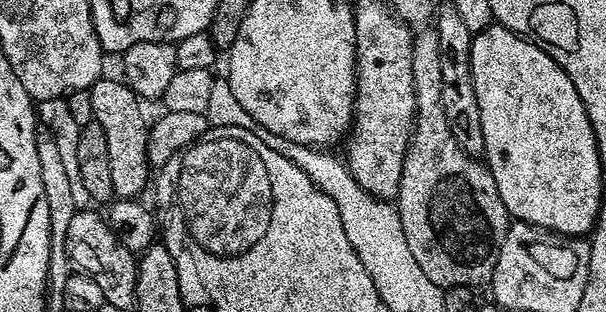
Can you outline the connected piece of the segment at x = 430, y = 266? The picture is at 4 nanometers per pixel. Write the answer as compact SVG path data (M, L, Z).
M422 28L414 36L411 71L417 118L413 121L413 139L395 198L403 235L407 235L407 247L411 247L411 255L415 255L431 283L444 290L460 285L478 287L492 278L511 218L507 207L503 207L503 199L499 199L488 164L468 157L463 147L455 143L451 127L447 127L436 28Z

